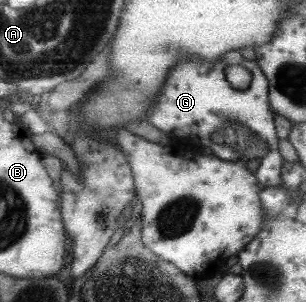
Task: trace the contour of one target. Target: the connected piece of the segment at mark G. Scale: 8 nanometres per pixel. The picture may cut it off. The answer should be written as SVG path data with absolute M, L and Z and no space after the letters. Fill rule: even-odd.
M228 51L226 53L226 57L220 57L220 61L218 63L198 63L196 59L190 59L188 63L178 63L172 71L170 71L170 75L168 75L168 79L166 79L166 83L164 83L164 89L162 89L162 93L160 95L156 95L156 99L154 99L154 103L152 103L148 109L146 109L146 120L160 129L160 131L164 131L170 135L173 140L176 139L187 139L192 143L192 139L200 139L200 145L204 145L204 147L210 147L212 151L214 151L213 155L216 157L234 162L239 160L242 155L240 152L236 153L236 151L232 151L230 147L224 147L224 145L216 145L212 139L210 139L210 135L218 129L218 127L222 127L224 123L228 123L228 121L238 121L238 123L230 123L232 125L232 129L248 129L248 143L254 143L254 141L250 141L250 133L254 133L254 135L258 135L258 139L262 140L265 146L268 146L268 151L264 150L264 155L260 157L256 164L254 164L254 175L257 176L258 181L264 187L276 187L282 186L282 177L284 175L284 161L282 161L282 155L280 155L280 151L278 151L278 137L276 137L276 125L274 125L274 115L272 115L272 111L270 111L270 106L268 105L268 77L265 75L265 72L261 70L260 65L254 61L250 61L244 58L244 55L240 53L240 51ZM228 65L240 65L240 67L244 67L250 71L252 75L252 85L246 89L246 91L236 91L236 89L232 89L230 87L230 83L226 81L226 75L224 75L224 71L226 71L226 67Z

